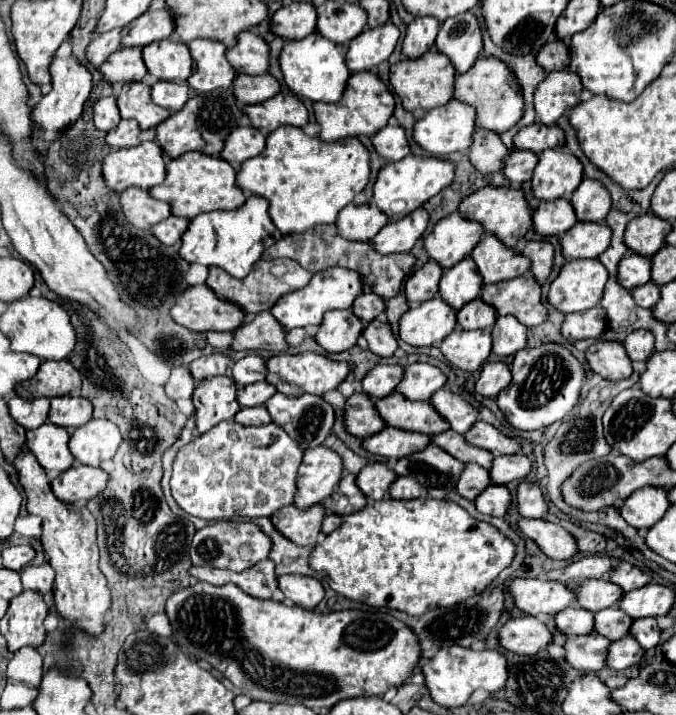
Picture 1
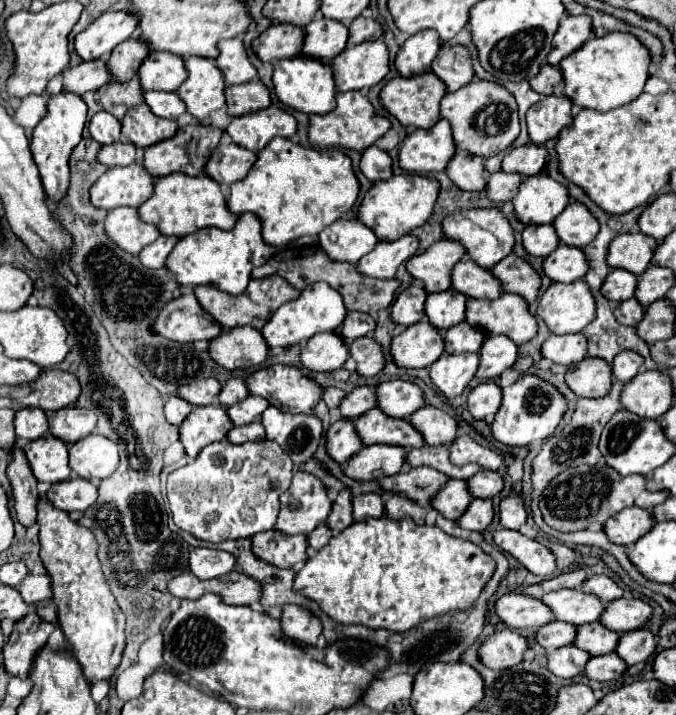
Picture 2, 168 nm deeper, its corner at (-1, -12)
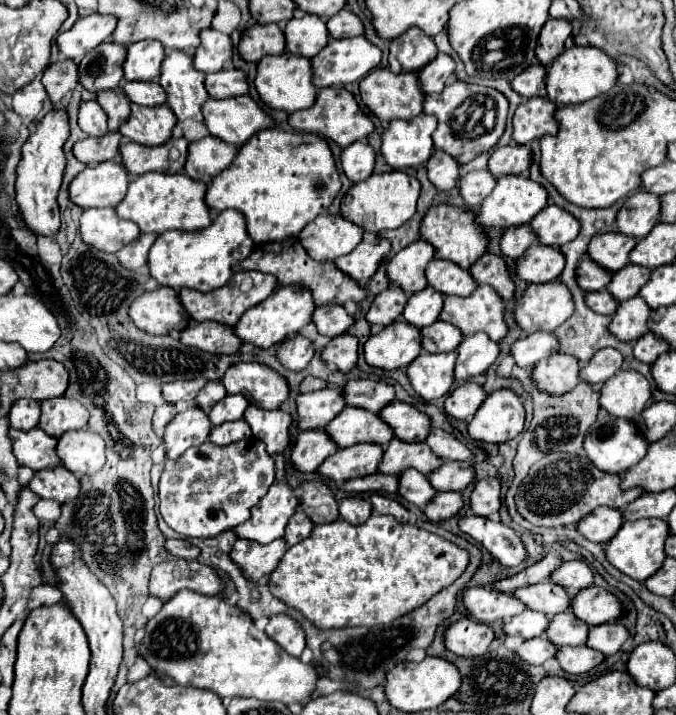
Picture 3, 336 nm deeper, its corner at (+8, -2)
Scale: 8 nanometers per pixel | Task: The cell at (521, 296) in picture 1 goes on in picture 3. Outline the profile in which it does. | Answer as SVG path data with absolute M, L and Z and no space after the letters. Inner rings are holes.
M477 286L467 298L445 298L439 320L457 326L463 336L485 332L491 340L499 342L507 334L503 302L489 286Z

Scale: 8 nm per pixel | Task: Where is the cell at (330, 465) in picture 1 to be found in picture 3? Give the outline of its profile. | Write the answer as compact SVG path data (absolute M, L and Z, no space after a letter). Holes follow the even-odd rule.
M273 484L265 498L251 510L249 522L235 526L233 532L237 538L269 544L277 538L283 538L289 518L299 506L297 494L287 484Z

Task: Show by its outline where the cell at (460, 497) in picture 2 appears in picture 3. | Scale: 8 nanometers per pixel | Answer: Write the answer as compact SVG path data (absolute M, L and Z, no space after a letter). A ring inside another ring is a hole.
M403 470L399 474L399 488L397 492L411 504L415 506L425 506L429 498L433 498L433 486L429 486L429 480L417 472L417 470Z

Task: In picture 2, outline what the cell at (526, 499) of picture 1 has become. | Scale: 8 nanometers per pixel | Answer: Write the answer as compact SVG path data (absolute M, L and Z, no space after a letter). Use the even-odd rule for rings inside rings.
M508 496L500 502L500 524L508 530L520 530L528 520L528 510L520 496Z

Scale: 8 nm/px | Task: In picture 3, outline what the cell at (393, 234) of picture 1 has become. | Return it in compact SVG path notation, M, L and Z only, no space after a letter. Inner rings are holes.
M379 238L361 240L353 252L339 256L333 262L343 274L357 280L359 284L365 284L375 274L375 270L389 254L389 250L391 250L391 244L387 240L379 240Z

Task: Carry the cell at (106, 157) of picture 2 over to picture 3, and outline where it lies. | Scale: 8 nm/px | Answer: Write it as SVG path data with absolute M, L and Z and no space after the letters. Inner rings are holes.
M109 132L101 138L85 138L85 140L79 140L73 144L73 154L79 162L83 162L87 166L99 164L99 162L117 158L119 142L121 142L119 132Z

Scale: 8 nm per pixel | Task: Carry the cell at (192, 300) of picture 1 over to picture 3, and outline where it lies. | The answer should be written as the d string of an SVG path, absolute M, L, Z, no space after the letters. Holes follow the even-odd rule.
M161 286L153 292L143 292L129 306L129 316L139 330L147 334L167 334L175 328L185 326L185 310L177 302L173 288Z

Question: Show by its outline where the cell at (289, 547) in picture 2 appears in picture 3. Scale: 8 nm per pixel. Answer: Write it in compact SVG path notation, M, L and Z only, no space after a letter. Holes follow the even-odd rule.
M237 540L231 550L231 560L239 566L241 574L257 584L261 578L265 578L269 572L277 568L277 562L285 554L287 546L285 540L275 540L267 546L257 546L257 542L245 542Z

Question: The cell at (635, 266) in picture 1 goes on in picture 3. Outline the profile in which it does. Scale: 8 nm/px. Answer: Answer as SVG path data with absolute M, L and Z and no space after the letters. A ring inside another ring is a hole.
M583 256L581 264L577 266L575 278L585 292L593 292L593 290L605 290L605 286L611 282L611 272L597 266L589 256Z

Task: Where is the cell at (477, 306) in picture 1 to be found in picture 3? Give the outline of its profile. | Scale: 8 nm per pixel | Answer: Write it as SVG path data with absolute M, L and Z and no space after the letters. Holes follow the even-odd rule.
M435 322L431 326L425 326L421 330L421 346L423 350L437 354L437 352L451 352L461 344L461 334L457 334L455 326L449 326L447 322Z

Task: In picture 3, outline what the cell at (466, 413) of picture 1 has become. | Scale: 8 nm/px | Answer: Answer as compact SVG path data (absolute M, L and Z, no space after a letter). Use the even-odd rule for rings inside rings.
M391 400L379 412L379 418L393 430L395 438L403 442L423 442L431 430L431 422L423 412L399 400Z

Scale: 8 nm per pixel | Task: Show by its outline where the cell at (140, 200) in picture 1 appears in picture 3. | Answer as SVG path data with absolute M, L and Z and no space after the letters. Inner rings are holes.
M89 208L81 216L81 240L101 252L117 252L139 236L133 222L117 218L113 208Z

